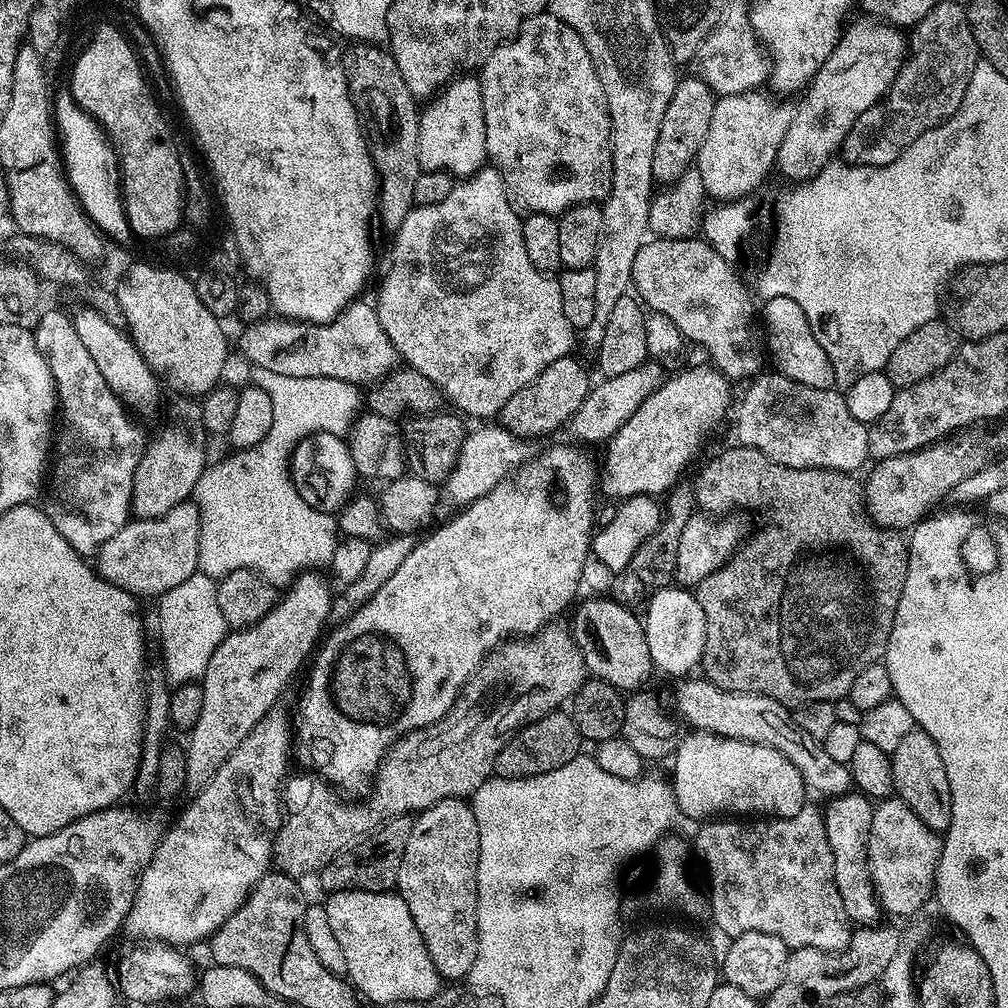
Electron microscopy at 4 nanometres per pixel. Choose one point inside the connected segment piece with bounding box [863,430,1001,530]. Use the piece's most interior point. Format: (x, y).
(901, 490)

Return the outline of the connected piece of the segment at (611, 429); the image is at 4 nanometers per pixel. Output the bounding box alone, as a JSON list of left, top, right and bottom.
[562,366,654,446]

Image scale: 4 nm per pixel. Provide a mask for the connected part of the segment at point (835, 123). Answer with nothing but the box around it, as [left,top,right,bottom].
[776,21,906,178]

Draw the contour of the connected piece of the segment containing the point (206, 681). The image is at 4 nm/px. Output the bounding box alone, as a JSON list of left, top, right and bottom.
[184,570,334,790]

